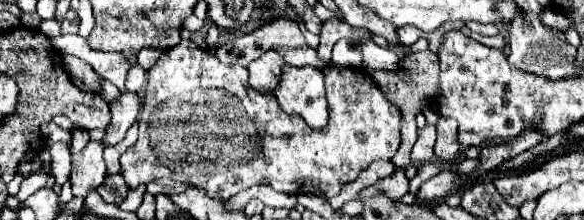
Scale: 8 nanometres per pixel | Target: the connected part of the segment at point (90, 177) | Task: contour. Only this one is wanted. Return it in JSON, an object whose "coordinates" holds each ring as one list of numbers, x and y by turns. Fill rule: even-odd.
{"coordinates":[[89,141,87,149,81,155,73,155,71,171,71,189,75,197,87,197,89,191,97,189,105,179,105,161,103,145,99,141]]}

